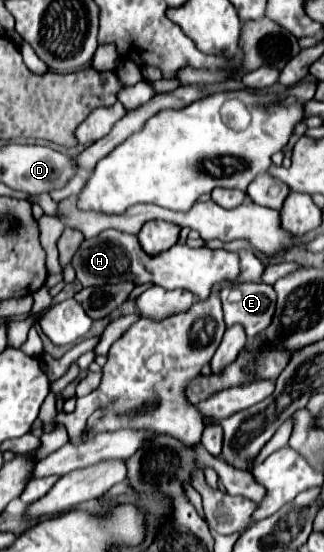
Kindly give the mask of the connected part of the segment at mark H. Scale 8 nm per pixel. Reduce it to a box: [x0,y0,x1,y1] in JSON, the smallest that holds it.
[71,229,239,301]

